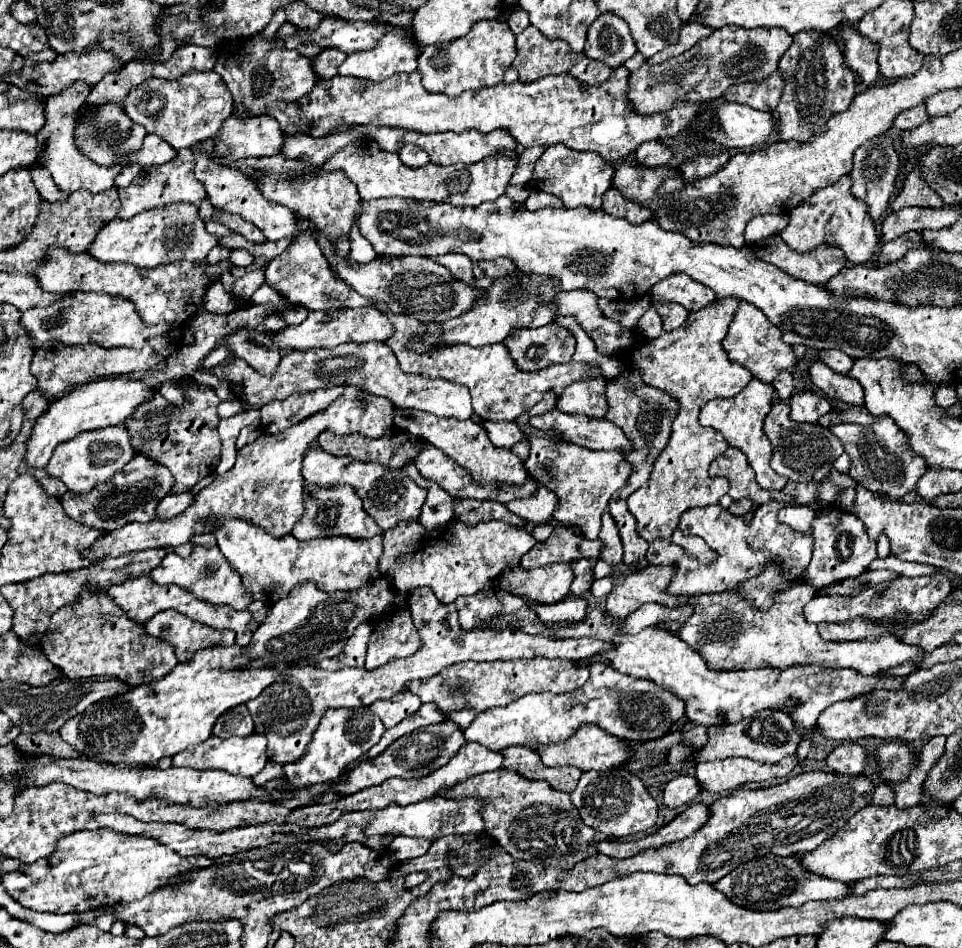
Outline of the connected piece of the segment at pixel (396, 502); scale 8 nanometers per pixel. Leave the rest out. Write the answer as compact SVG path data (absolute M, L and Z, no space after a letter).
M311 449L301 467L301 475L305 483L317 487L335 487L335 485L351 485L363 501L365 511L375 519L375 523L385 531L395 527L399 521L417 519L421 513L421 505L425 501L427 491L417 487L401 469L385 469L379 463L363 463L351 457L335 457L325 453L323 449Z

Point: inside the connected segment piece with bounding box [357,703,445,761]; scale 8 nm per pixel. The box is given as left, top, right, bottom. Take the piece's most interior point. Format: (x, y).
(428, 713)

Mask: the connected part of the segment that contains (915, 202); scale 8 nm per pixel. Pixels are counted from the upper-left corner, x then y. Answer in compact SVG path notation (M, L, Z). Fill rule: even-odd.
M917 165L905 179L905 185L899 197L891 203L891 209L899 211L903 207L943 207L943 205L945 203L941 201L941 197L925 183L921 165Z

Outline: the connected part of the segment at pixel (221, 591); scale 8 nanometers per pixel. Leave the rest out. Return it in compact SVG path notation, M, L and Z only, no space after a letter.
M195 545L193 553L189 557L179 557L177 553L167 553L167 557L161 561L157 569L149 573L149 577L157 585L179 585L187 589L197 599L211 603L211 605L229 605L233 609L243 611L251 603L251 595L245 591L241 577L237 571L233 571L219 551L219 547L199 547Z

